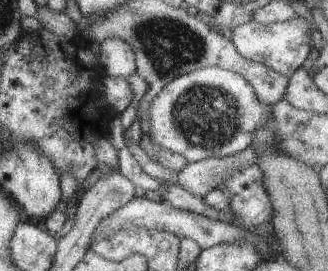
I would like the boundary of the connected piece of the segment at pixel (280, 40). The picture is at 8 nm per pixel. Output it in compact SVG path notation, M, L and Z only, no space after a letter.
M301 16L284 22L275 22L271 25L261 25L255 20L237 26L232 31L232 42L236 50L247 59L263 63L268 68L274 69L283 75L291 77L307 59L312 49L309 22Z

